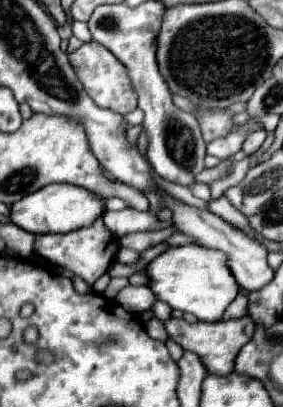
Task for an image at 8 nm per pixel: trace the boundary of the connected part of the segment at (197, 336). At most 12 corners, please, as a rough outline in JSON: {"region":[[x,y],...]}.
{"region":[[249,315],[217,323],[167,319],[175,343],[201,359],[207,373],[233,371],[253,337]]}

